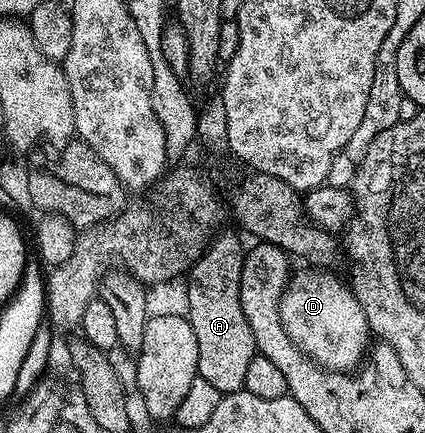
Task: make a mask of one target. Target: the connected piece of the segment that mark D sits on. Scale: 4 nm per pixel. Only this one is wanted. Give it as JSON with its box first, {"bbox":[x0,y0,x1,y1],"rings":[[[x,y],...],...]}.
{"bbox":[281,270,370,371],"rings":[[[313,270],[306,280],[301,280],[298,284],[297,281],[290,283],[281,298],[281,321],[291,340],[322,367],[332,368],[334,371],[351,370],[362,361],[370,345],[369,323],[364,310],[353,296],[352,287],[344,283],[341,285],[335,277],[321,271],[325,270]]]}

